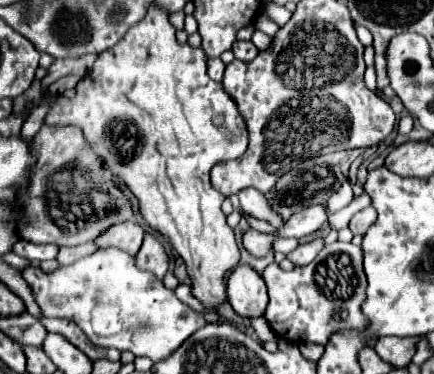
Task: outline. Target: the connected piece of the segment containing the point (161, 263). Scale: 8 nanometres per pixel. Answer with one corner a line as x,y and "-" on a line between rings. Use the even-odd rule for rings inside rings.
152,234
144,236
144,244
142,244
140,252
136,254
136,264
138,264
138,268
142,268
146,272
154,272
154,276
158,276
158,280
164,278
164,274
168,270
168,256
166,256
162,244

